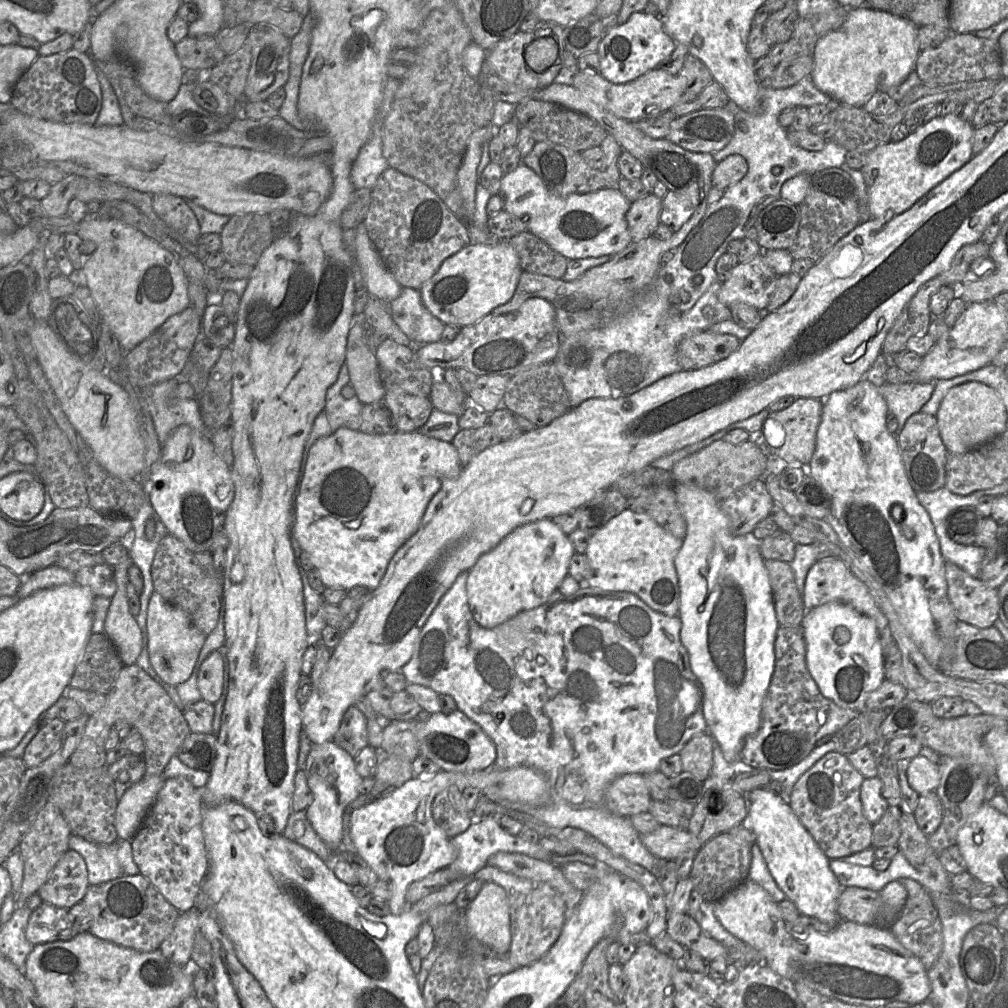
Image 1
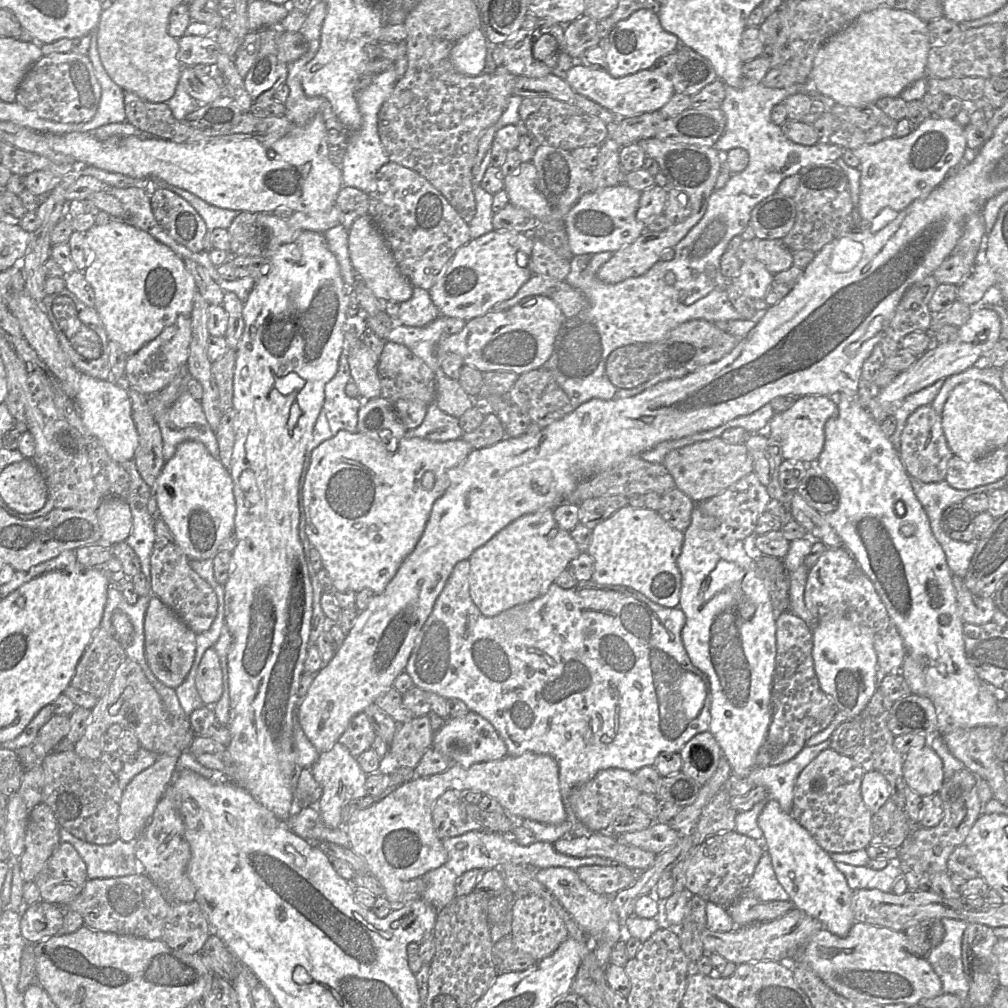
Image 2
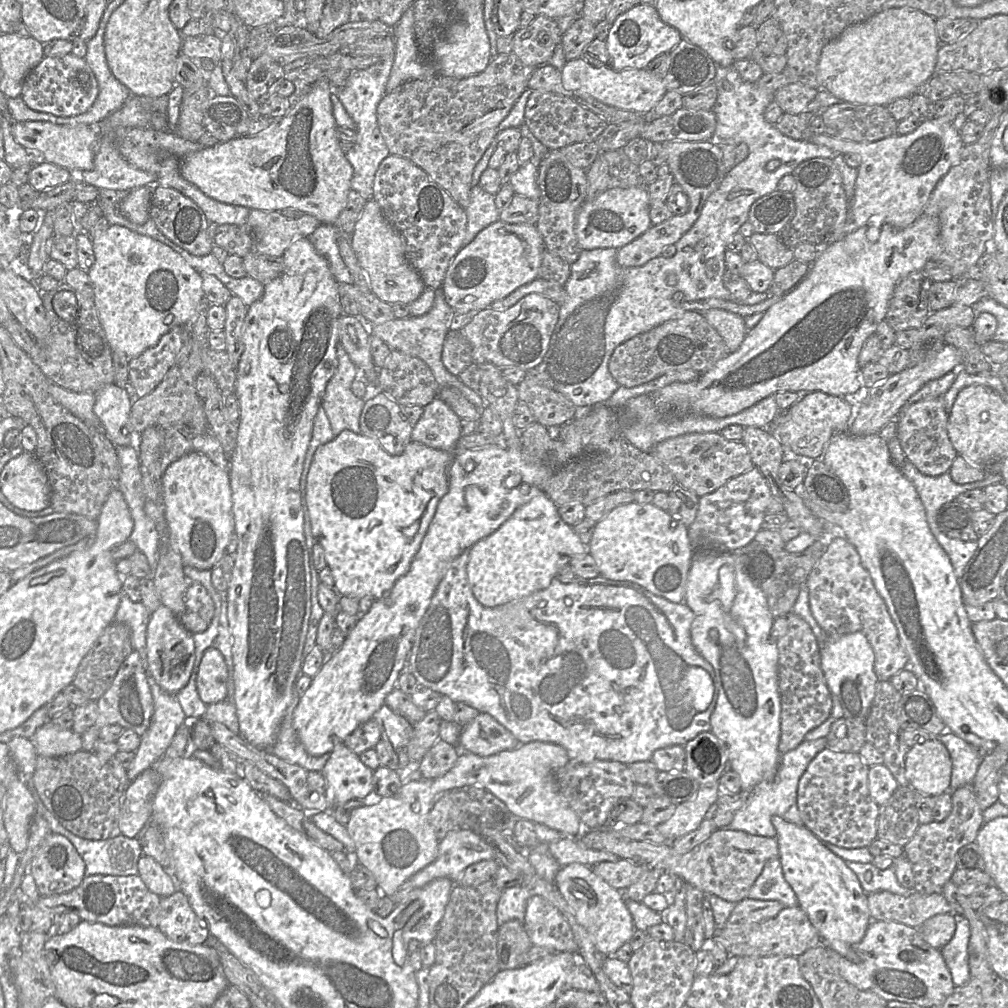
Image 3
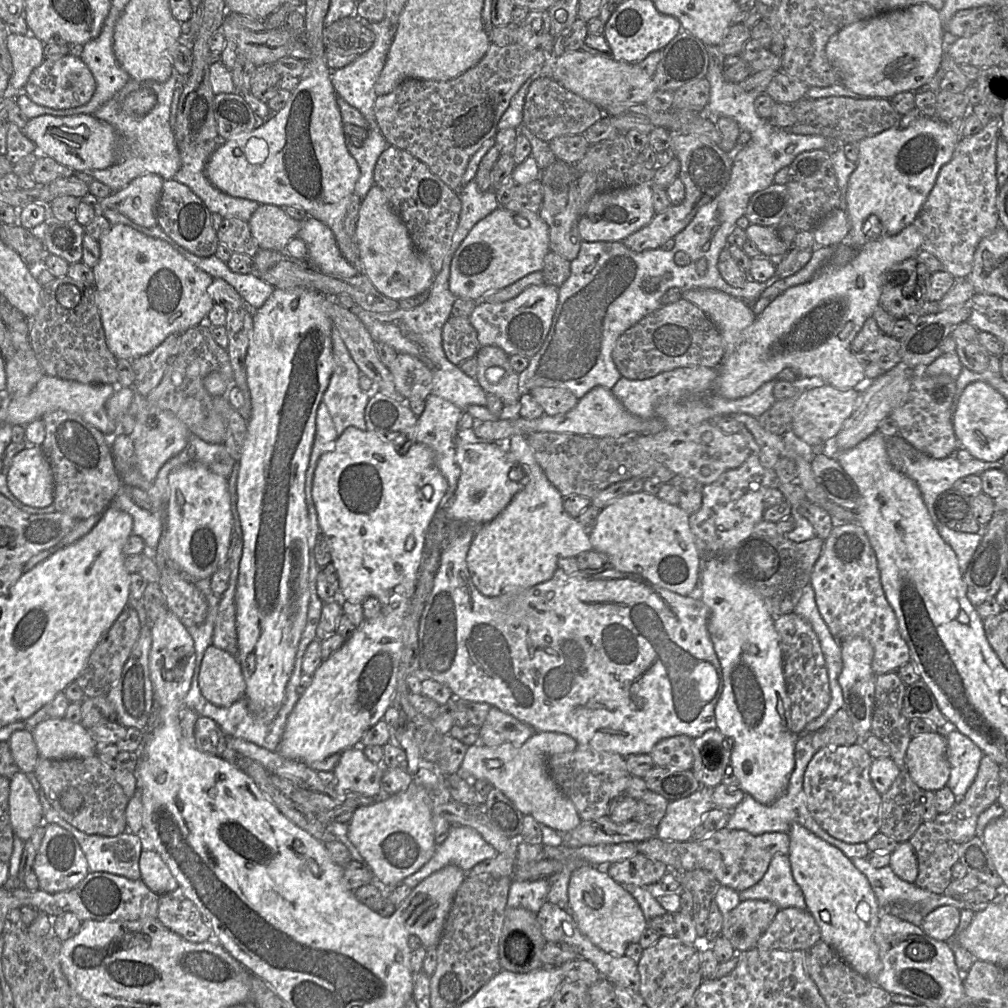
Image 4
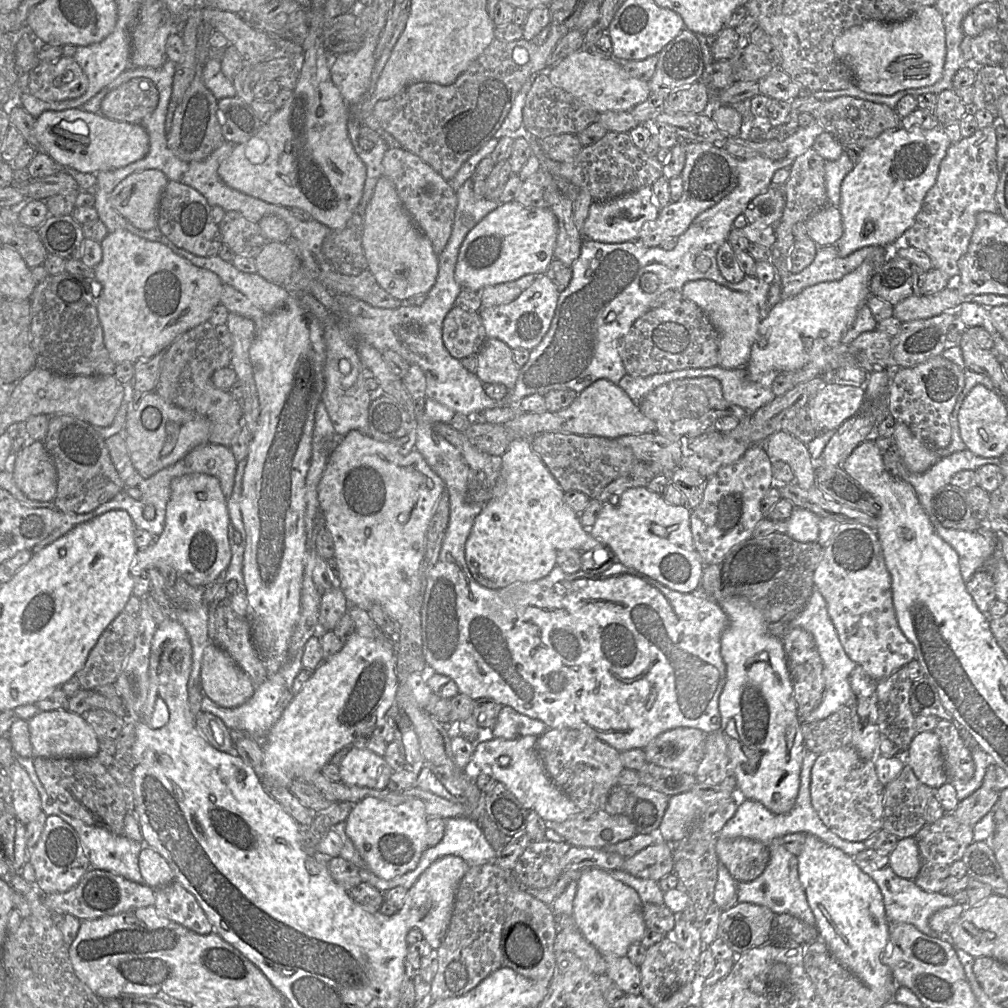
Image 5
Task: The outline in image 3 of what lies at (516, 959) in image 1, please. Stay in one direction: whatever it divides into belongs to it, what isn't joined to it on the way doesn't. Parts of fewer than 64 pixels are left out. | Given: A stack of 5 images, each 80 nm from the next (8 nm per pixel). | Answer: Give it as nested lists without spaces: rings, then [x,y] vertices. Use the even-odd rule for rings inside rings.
[[[532,895],[528,899],[523,925],[533,946],[544,947],[554,953],[578,953],[569,923],[544,897]]]

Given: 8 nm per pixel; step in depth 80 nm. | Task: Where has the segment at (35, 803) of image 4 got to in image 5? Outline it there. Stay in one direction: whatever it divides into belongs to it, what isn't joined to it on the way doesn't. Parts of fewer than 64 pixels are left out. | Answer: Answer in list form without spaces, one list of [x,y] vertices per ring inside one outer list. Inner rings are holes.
[[[18,762],[10,767],[10,777],[17,821],[27,825],[42,812],[39,792],[27,771]]]

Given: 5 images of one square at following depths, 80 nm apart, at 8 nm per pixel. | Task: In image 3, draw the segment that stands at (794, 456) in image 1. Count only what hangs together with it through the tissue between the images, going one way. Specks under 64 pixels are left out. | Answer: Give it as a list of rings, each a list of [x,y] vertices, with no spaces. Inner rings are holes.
[[[814,391],[801,396],[789,409],[780,412],[769,430],[780,441],[784,449],[790,449],[797,455],[816,460],[824,453],[834,434],[848,431],[854,415],[853,404],[845,398]]]

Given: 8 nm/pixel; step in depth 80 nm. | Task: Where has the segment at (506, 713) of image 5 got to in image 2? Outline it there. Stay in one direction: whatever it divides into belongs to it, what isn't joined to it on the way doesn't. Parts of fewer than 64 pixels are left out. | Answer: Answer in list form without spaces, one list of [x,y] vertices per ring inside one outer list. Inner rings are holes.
[[[469,711],[465,716],[445,719],[443,726],[434,733],[432,747],[446,756],[452,764],[469,767],[475,763],[494,761],[507,755],[507,746],[494,726],[483,716]]]

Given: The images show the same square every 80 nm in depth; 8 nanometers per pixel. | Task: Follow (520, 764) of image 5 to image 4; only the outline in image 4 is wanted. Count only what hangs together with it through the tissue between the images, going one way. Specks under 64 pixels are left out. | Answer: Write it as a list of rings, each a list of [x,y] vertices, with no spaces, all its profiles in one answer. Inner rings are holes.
[[[536,732],[523,745],[515,747],[503,743],[496,747],[474,744],[468,747],[457,775],[466,780],[484,779],[508,797],[524,814],[532,816],[541,825],[548,826],[557,832],[568,832],[575,829],[581,818],[572,801],[561,791],[549,774],[547,759],[555,754],[572,752],[577,748],[577,742],[572,737],[557,732]]]

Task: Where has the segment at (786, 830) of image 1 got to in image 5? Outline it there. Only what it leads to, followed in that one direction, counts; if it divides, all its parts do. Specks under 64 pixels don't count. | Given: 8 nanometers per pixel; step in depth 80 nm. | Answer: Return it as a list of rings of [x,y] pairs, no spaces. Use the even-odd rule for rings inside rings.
[[[806,835],[803,848],[797,859],[799,880],[815,917],[819,939],[855,977],[877,994],[890,995],[893,1000],[899,986],[896,984],[890,968],[885,963],[885,950],[889,942],[889,921],[878,885],[856,865],[851,856],[812,835]]]

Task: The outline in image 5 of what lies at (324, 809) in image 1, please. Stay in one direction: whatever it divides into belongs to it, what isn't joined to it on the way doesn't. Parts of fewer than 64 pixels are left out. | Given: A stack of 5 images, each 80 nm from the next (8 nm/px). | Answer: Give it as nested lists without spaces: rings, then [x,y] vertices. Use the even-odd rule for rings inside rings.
[[[353,746],[339,764],[340,781],[346,785],[382,790],[393,769],[383,756],[365,747]]]

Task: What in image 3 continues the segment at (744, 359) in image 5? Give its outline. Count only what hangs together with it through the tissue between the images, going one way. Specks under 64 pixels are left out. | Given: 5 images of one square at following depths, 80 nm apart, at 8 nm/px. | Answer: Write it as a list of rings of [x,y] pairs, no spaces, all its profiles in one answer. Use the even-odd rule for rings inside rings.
[[[717,308],[708,309],[701,314],[717,330],[730,352],[739,348],[748,332],[744,317]]]

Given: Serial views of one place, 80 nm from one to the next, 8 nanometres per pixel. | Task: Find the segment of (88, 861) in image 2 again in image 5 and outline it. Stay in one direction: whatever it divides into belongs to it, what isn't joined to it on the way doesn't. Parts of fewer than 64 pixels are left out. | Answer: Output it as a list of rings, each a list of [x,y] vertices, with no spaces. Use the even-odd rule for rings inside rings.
[[[16,756],[16,762],[18,762],[28,773],[31,781],[35,785],[39,792],[41,799],[42,811],[47,816],[58,816],[66,823],[68,823],[78,834],[81,843],[86,850],[86,854],[90,861],[90,869],[93,870],[106,870],[116,875],[120,875],[128,880],[134,881],[139,884],[145,884],[145,881],[140,873],[139,869],[139,855],[144,848],[144,839],[141,832],[141,828],[137,817],[134,813],[127,813],[124,818],[124,830],[123,835],[115,835],[107,828],[103,826],[88,825],[83,821],[73,818],[63,813],[52,798],[47,794],[41,781],[39,780],[34,768],[33,758],[23,758]]]

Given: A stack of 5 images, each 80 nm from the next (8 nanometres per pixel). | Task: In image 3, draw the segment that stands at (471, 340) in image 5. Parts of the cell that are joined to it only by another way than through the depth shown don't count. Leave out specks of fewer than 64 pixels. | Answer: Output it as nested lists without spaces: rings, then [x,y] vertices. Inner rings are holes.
[[[448,331],[442,351],[445,368],[453,375],[460,373],[473,363],[473,349],[469,341],[459,331]]]

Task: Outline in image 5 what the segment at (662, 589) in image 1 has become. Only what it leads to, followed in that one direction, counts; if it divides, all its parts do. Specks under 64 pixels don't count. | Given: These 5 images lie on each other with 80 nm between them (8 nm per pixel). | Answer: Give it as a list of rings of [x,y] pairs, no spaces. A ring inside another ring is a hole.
[[[647,487],[630,488],[603,503],[594,525],[587,531],[604,544],[623,565],[645,574],[671,590],[680,593],[698,591],[699,594],[704,564],[694,546],[690,529],[690,512],[691,509],[686,505],[671,505],[662,495],[650,491]]]

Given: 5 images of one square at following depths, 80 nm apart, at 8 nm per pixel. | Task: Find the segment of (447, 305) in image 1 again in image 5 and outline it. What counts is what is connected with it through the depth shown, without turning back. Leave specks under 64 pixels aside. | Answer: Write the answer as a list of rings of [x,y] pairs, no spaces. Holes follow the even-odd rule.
[[[515,200],[500,203],[465,237],[455,266],[455,280],[462,288],[480,292],[486,286],[527,274],[546,275],[554,259],[557,233],[557,220],[550,208],[525,207]]]

